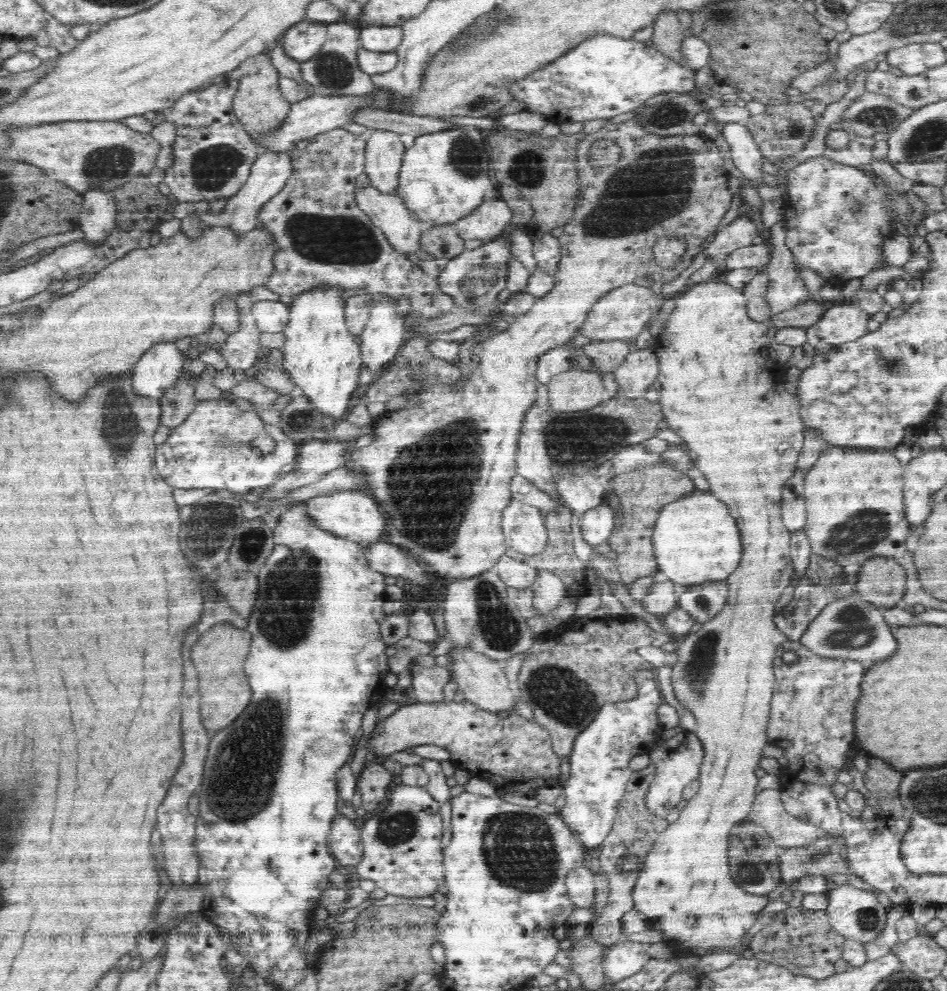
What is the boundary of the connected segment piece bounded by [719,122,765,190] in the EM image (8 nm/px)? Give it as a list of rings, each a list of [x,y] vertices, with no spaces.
[[[744,122],[723,123],[719,126],[720,133],[730,145],[730,152],[733,163],[749,180],[752,187],[759,190],[762,180],[762,164],[764,155],[755,142],[754,135],[750,129],[744,126]]]

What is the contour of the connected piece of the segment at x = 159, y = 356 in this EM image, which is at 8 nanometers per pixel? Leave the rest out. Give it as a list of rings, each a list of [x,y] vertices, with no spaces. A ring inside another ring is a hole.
[[[175,342],[154,344],[132,368],[132,388],[141,398],[159,400],[181,375],[188,362],[186,355],[178,350]]]

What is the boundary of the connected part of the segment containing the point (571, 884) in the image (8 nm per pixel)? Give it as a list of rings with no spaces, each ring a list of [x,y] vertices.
[[[588,863],[576,865],[566,876],[566,893],[576,907],[593,907],[596,892],[594,876]]]

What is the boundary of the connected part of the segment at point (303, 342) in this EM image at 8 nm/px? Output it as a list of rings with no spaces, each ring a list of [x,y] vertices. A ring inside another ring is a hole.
[[[320,285],[296,295],[289,304],[289,321],[283,331],[286,342],[281,352],[285,372],[302,389],[303,396],[312,402],[315,410],[327,418],[344,416],[352,392],[358,388],[363,364],[360,346],[345,323],[342,291],[338,287]]]

